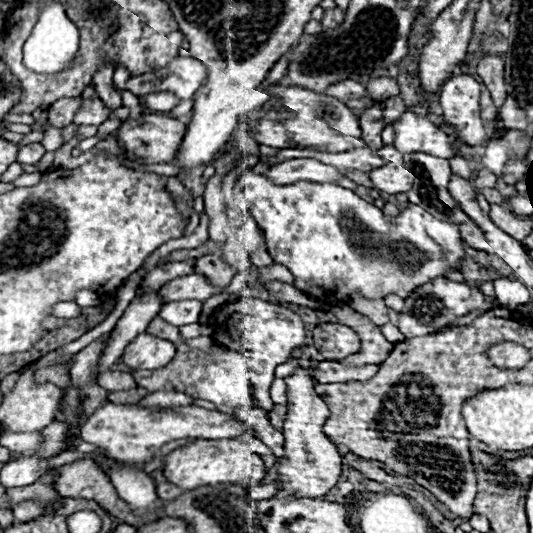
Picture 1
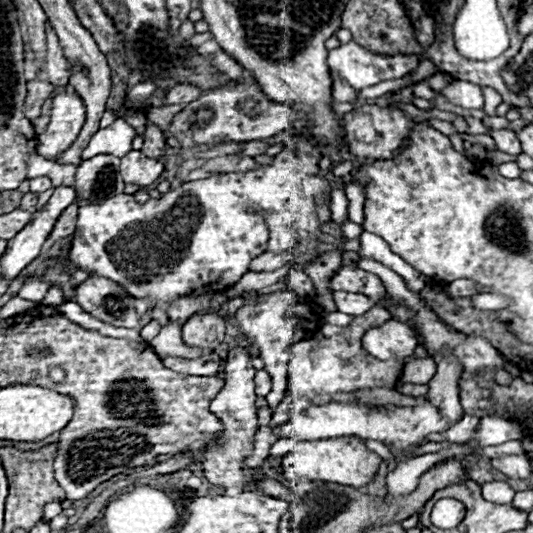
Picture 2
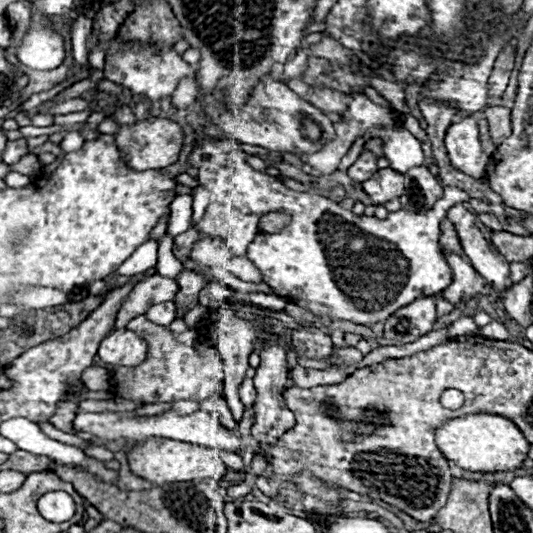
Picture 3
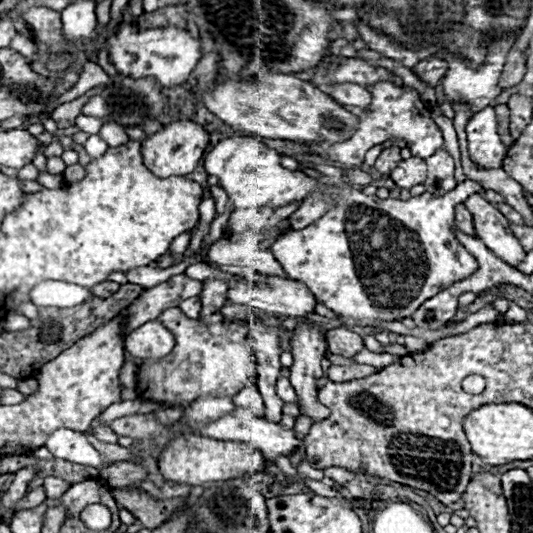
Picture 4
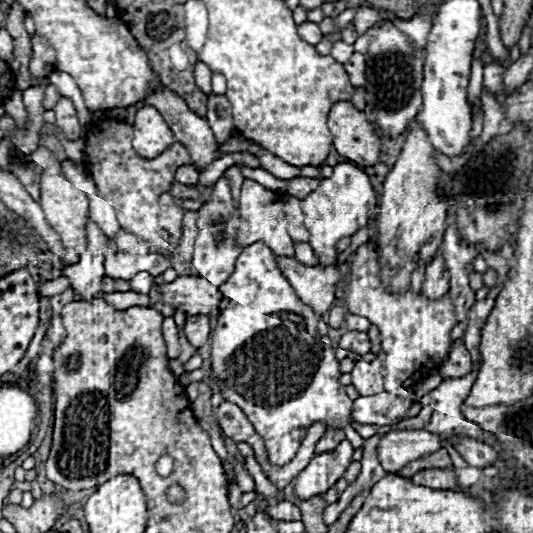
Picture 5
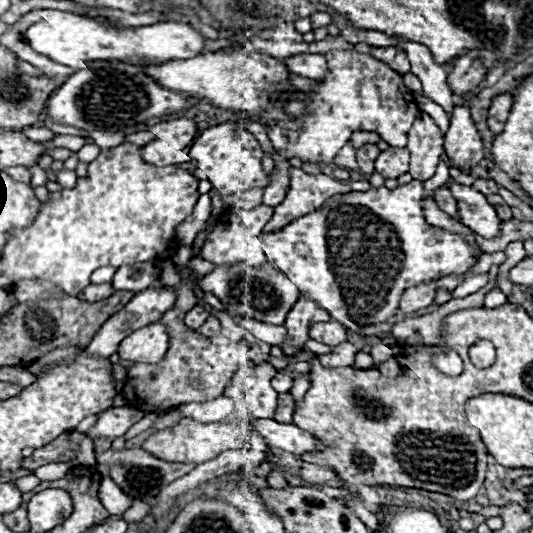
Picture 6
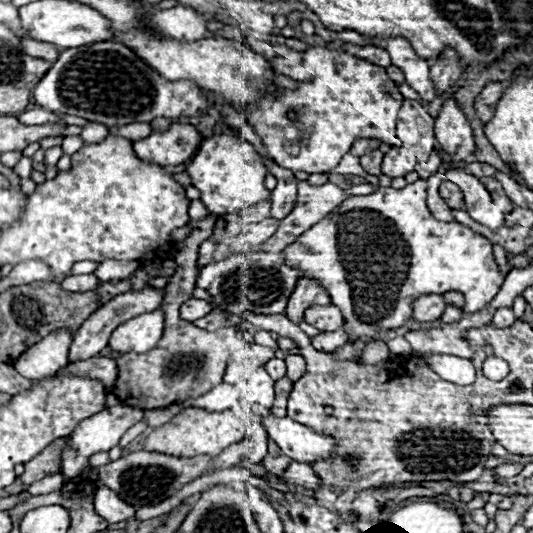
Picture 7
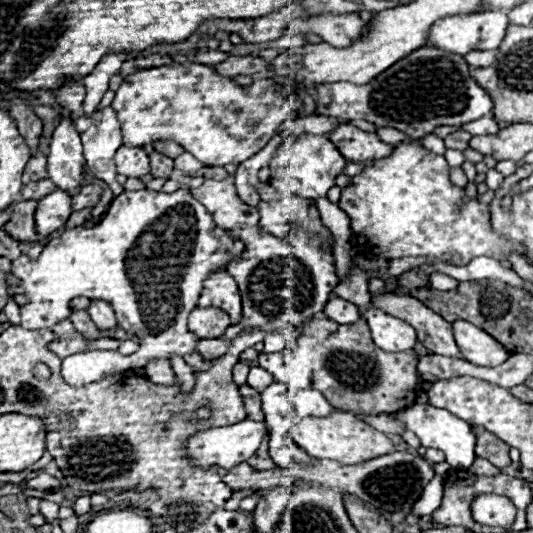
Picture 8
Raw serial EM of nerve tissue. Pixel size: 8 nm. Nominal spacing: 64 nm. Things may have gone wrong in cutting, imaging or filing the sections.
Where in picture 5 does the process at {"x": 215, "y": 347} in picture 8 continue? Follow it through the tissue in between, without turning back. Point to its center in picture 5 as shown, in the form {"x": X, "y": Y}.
{"x": 171, "y": 339}

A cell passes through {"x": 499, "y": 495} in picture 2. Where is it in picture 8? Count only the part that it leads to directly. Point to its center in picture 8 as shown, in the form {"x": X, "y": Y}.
{"x": 480, "y": 467}

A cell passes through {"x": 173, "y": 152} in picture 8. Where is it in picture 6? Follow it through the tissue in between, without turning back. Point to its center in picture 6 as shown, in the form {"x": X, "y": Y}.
{"x": 359, "y": 139}

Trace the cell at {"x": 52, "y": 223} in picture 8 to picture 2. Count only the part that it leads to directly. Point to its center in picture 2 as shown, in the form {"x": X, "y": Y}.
{"x": 28, "y": 245}

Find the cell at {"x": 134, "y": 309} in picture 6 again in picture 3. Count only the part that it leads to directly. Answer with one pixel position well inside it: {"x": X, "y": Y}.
{"x": 155, "y": 290}

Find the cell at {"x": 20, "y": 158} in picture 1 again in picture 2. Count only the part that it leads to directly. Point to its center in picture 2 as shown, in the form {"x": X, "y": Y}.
{"x": 506, "y": 142}

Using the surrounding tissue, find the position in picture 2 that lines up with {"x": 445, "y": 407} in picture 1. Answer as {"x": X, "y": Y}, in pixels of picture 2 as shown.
{"x": 95, "y": 400}

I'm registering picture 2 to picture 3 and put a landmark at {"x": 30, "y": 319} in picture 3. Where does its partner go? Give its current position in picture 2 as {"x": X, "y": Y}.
{"x": 489, "y": 308}

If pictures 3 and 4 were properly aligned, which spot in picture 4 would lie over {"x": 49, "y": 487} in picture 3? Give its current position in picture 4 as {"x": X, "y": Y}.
{"x": 89, "y": 498}

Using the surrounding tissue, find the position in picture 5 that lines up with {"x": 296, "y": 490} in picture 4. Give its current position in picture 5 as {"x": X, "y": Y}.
{"x": 40, "y": 297}

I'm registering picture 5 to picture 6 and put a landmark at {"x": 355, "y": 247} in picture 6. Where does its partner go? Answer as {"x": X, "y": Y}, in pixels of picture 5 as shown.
{"x": 280, "y": 354}

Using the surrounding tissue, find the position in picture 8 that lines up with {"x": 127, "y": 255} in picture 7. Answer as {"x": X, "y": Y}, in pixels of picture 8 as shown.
{"x": 399, "y": 252}

